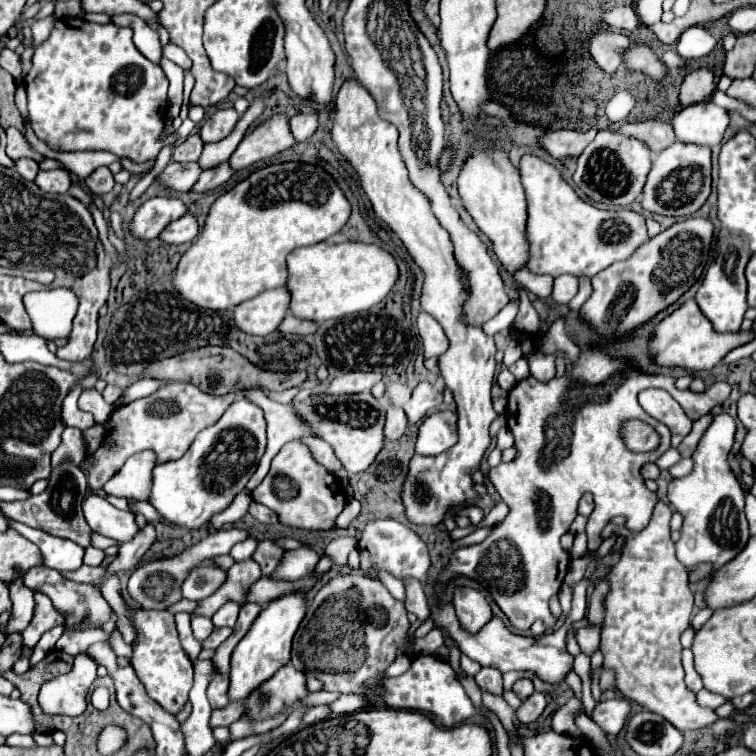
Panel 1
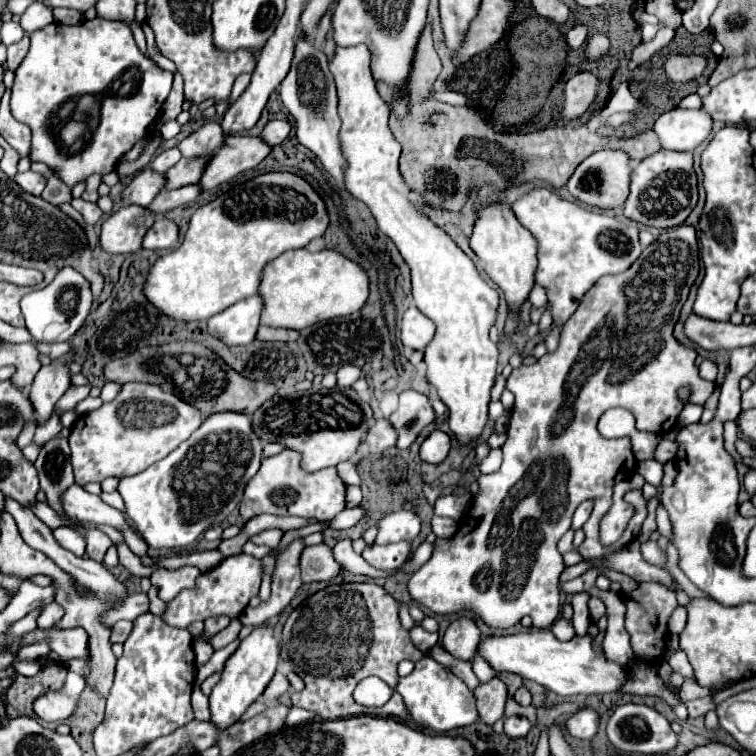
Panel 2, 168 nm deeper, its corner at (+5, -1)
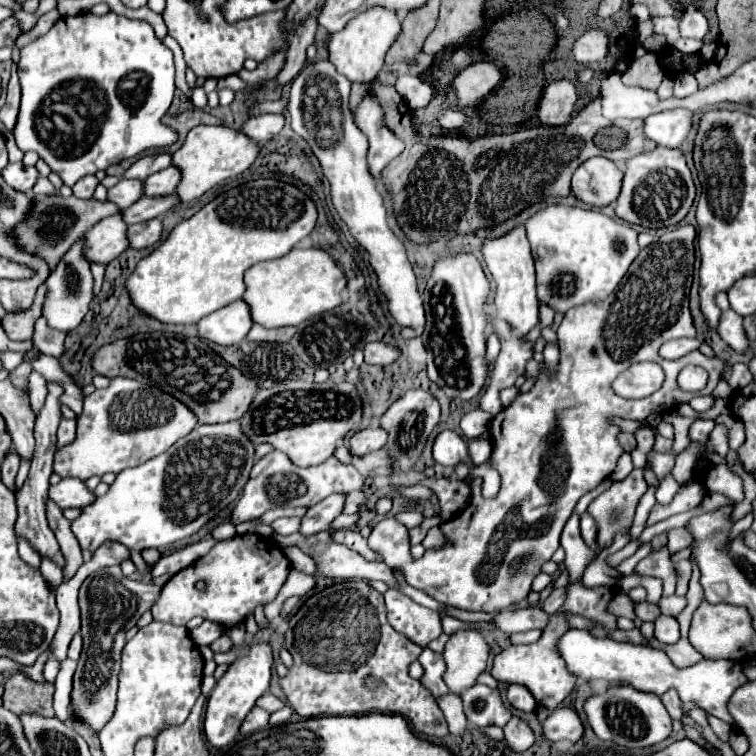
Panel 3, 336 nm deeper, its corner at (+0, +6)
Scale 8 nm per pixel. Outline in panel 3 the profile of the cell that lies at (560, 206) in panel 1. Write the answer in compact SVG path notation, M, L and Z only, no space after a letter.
M548 205L526 221L526 233L536 261L538 299L560 313L582 303L604 301L640 253L632 225L594 209Z

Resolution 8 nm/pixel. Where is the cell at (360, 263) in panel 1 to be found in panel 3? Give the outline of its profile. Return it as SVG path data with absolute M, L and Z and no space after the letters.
M310 247L292 249L284 257L250 267L244 273L244 285L246 291L242 299L250 307L252 321L266 329L278 329L286 325L300 325L314 315L338 307L342 303L346 279L334 261L330 261L326 251Z

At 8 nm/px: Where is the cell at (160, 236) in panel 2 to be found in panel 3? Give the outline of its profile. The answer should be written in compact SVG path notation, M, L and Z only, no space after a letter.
M152 219L152 221L144 221L138 225L130 225L126 231L128 243L132 249L146 249L152 247L162 235L162 223L160 219Z

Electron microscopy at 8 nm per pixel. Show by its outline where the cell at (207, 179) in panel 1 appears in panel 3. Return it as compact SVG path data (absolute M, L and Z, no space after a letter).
M170 195L170 197L156 197L156 199L142 197L134 205L122 209L122 219L126 221L126 225L144 223L144 221L150 221L154 217L160 217L170 207L174 207L176 203L178 203L178 199L174 195Z

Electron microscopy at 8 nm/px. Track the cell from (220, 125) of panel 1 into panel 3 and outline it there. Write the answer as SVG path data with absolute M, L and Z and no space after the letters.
M216 125L194 127L188 133L184 145L172 155L172 165L176 169L180 169L180 173L182 173L182 179L174 191L178 201L190 203L190 201L202 197L208 189L216 187L220 181L244 173L258 157L258 151L260 151L260 147L254 145L254 141L250 141L246 135L242 135L236 129L216 127Z

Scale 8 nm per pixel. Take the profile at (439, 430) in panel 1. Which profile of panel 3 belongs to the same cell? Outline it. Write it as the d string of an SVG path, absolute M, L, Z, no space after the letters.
M442 431L434 441L434 461L440 465L456 467L460 463L466 463L470 469L474 467L466 441L454 433L454 431Z

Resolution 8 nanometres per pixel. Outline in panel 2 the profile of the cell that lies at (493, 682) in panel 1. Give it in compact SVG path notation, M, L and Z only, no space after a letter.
M493 676L489 682L479 684L475 688L475 698L477 698L477 710L479 718L485 724L495 724L505 710L505 700L507 700L507 688L501 682L501 678Z

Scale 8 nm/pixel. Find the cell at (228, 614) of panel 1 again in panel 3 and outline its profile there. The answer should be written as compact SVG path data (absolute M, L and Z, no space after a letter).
M204 621L200 627L196 627L196 629L190 631L190 635L192 635L192 639L194 639L196 645L210 645L210 643L214 643L222 633L224 633L224 629L222 629L220 625L214 625L212 621Z

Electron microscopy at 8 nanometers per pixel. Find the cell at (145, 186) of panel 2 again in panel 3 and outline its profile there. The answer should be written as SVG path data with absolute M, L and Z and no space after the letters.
M120 179L112 189L108 189L108 201L118 205L120 209L130 207L140 197L142 197L142 183L134 179Z

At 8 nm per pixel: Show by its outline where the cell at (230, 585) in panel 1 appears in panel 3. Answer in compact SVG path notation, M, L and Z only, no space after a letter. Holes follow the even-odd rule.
M256 533L234 535L232 539L218 541L204 557L178 571L162 587L162 593L150 611L156 621L170 625L186 625L198 615L224 627L236 627L254 613L258 605L268 605L276 599L290 569L292 565L288 557L274 539ZM198 581L204 581L204 591L196 589Z

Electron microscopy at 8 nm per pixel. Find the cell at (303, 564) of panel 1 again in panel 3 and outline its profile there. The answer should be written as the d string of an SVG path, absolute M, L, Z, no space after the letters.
M328 531L316 533L316 535L312 535L312 537L304 537L304 535L300 535L300 533L288 535L288 537L274 535L274 539L276 539L276 543L278 543L280 547L298 545L306 555L310 555L310 557L318 563L318 573L324 575L324 577L342 577L342 579L380 579L380 581L384 581L390 589L398 589L398 581L394 579L392 569L390 569L384 561L366 561L360 553L348 549L346 545L340 545L340 543L330 541L330 533L328 533Z

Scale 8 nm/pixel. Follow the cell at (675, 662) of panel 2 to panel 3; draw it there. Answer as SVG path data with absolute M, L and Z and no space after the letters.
M572 629L564 633L562 641L558 643L558 651L562 659L566 661L568 669L582 677L584 681L588 679L604 679L604 681L614 681L614 683L628 683L638 691L648 691L648 693L666 693L668 689L676 689L680 699L686 703L696 703L698 707L706 709L710 715L726 721L728 725L736 727L732 715L728 713L728 701L732 693L746 685L748 679L742 671L742 667L736 661L728 659L704 659L692 667L678 669L672 665L668 655L660 649L644 647L644 645L632 645L632 643L618 643L614 639L596 639L588 631L582 629Z

